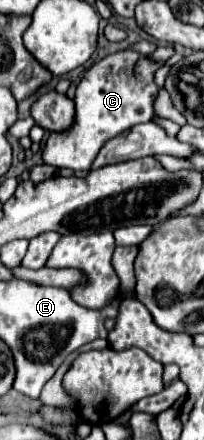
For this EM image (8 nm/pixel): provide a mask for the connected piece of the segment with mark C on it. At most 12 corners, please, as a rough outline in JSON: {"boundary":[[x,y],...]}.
{"boundary":[[134,51],[94,63],[74,127],[42,159],[88,171],[112,137],[154,117],[154,63]]}

